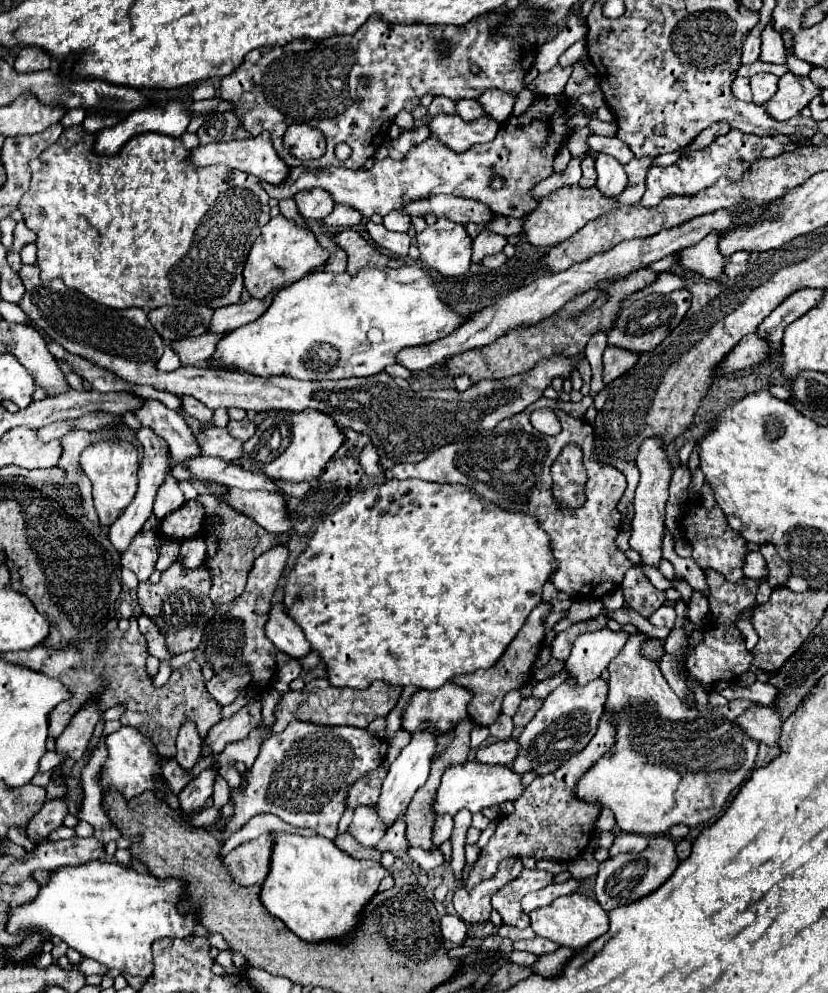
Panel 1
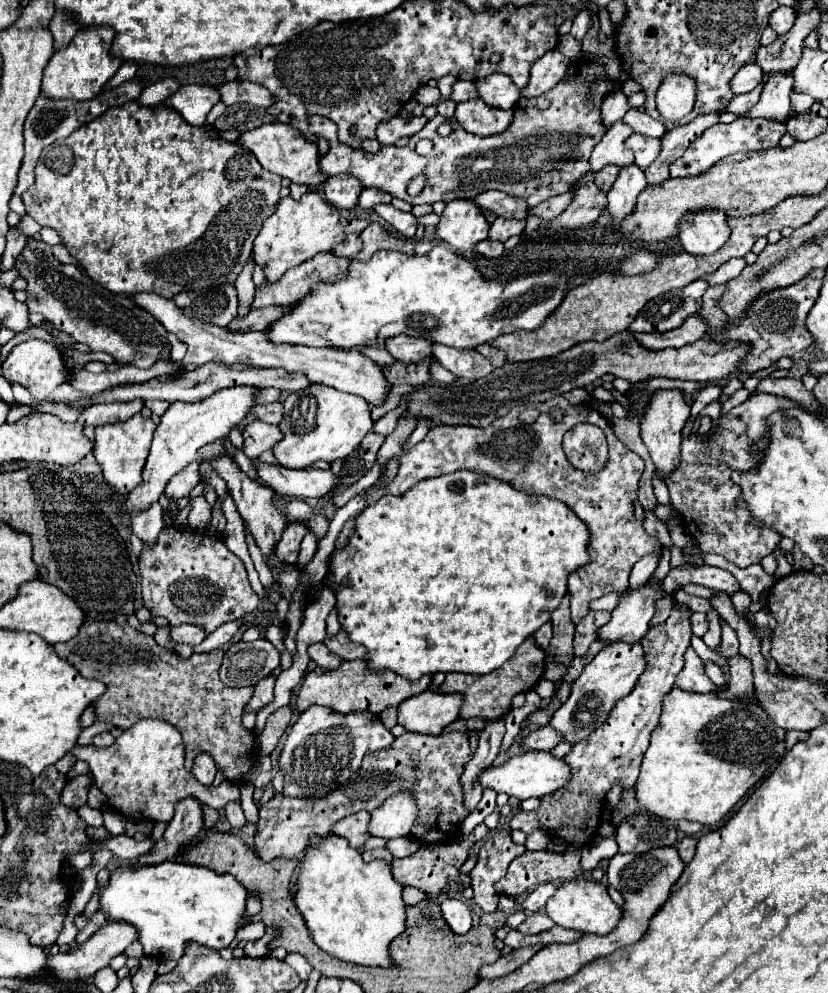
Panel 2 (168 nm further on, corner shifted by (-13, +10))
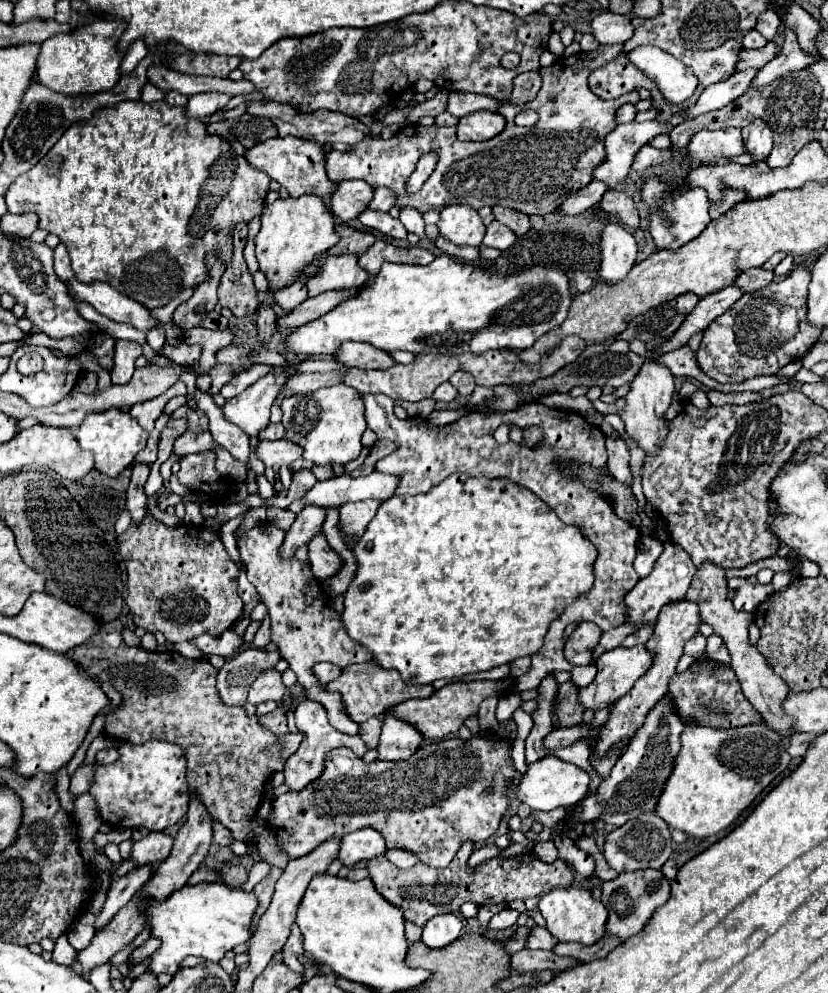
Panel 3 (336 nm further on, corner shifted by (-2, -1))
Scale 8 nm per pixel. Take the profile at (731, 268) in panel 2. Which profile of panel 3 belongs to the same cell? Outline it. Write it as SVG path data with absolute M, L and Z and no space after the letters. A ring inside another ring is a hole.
M752 268L750 272L742 274L742 278L736 280L736 286L742 286L744 292L752 292L752 290L758 290L762 288L764 284L770 284L774 280L774 272L764 270L764 268Z

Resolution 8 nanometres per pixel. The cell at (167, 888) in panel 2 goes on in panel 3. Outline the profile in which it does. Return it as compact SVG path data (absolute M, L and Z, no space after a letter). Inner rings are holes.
M224 882L184 886L176 890L166 902L146 902L146 922L152 926L152 936L162 940L160 950L150 958L150 970L160 974L174 974L186 956L200 956L210 962L220 962L228 950L244 944L252 932L252 918L258 908L254 892L232 888Z

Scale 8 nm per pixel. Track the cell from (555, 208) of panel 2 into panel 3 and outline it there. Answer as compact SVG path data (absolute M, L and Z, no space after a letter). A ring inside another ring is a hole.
M592 180L592 182L590 182L586 188L582 188L578 194L568 196L558 210L564 212L564 214L580 214L580 212L592 208L594 204L598 204L606 190L608 190L608 184L598 182L598 180Z

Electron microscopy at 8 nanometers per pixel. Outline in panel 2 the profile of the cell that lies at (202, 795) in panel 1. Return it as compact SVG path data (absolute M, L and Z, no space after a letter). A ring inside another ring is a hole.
M187 797L175 805L175 817L165 829L163 839L151 849L151 853L139 857L137 865L155 865L161 861L173 861L185 845L203 831L203 803L195 797Z

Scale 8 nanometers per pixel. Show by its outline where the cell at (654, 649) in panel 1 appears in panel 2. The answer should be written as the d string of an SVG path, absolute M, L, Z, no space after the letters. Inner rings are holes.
M673 609L669 619L663 625L655 625L647 631L647 635L643 637L641 645L643 645L643 653L645 653L645 671L639 677L635 689L623 697L621 701L615 703L615 709L611 711L611 715L607 717L607 721L595 729L595 733L591 733L591 737L587 737L587 741L575 743L573 749L563 757L563 761L567 761L567 765L571 767L571 781L563 787L557 789L555 793L549 793L547 797L541 799L541 805L537 811L519 811L513 815L511 819L511 831L523 831L523 833L533 833L533 831L547 831L553 835L563 835L563 841L569 845L587 845L589 841L593 841L597 837L597 829L601 823L601 813L603 813L603 805L605 805L605 795L609 793L609 789L617 783L623 785L623 789L631 789L637 781L639 775L639 767L641 767L641 759L643 753L647 751L649 745L649 737L651 731L657 727L659 723L659 715L661 715L661 703L663 703L663 695L673 687L675 677L681 673L683 669L683 655L685 649L689 647L689 639L691 639L691 623L689 623L689 615L683 611Z

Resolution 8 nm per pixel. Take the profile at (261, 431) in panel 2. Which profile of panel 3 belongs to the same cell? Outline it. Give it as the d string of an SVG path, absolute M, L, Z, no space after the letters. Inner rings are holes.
M262 440L256 452L258 452L260 460L270 468L290 466L294 460L298 460L302 456L300 446L292 444L290 440L276 440L276 442Z

